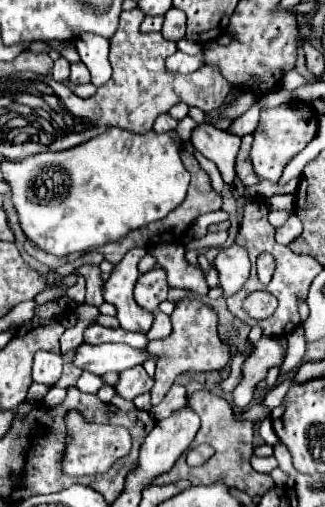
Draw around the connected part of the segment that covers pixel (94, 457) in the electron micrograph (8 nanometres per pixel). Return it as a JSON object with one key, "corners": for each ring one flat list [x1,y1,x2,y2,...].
{"corners":[[76,410,66,414,68,442,62,459,62,470,70,476,86,476,86,474,104,474,108,468,130,454,132,438,130,432,122,426,104,426,104,424,87,423]]}

